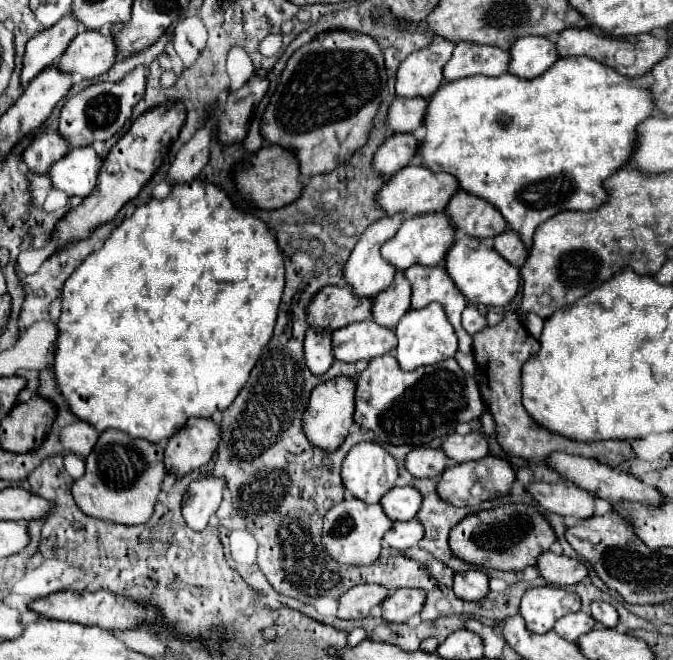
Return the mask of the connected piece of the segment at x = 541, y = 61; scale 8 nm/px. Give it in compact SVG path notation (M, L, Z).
M545 36L519 38L509 52L511 52L509 72L527 80L543 74L553 62L559 60L555 42L551 42Z

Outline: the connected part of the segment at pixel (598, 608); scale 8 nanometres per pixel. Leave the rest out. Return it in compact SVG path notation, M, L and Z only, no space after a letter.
M593 600L591 602L591 616L601 622L603 626L617 626L619 622L619 614L617 610L609 604L609 602L603 602L603 600Z

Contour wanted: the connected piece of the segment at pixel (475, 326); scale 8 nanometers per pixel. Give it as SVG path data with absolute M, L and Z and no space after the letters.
M467 304L467 308L463 310L463 328L473 336L473 334L485 330L487 326L489 326L487 318L479 312L479 308L473 304Z

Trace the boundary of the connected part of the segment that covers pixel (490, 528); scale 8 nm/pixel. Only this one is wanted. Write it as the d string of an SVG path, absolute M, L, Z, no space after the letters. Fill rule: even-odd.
M501 504L477 514L469 514L451 530L449 536L453 554L459 554L459 558L465 558L465 562L511 572L521 572L527 566L535 566L537 556L547 552L555 542L557 536L537 504Z

